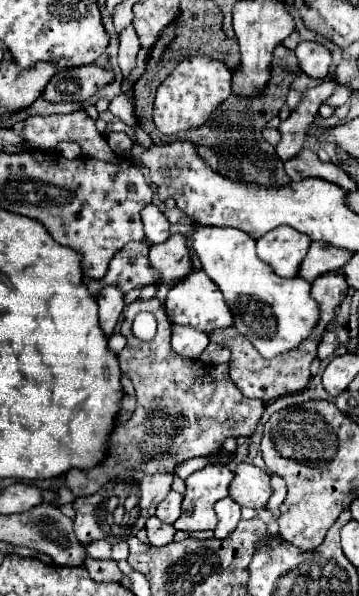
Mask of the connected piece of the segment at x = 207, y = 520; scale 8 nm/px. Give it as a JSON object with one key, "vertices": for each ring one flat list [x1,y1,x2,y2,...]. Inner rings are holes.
{"vertices":[[213,463,187,477,187,491,181,507,181,517,173,523,175,529,195,533,213,529,217,515,213,505,227,497,227,483,231,483,231,471,225,465]]}

